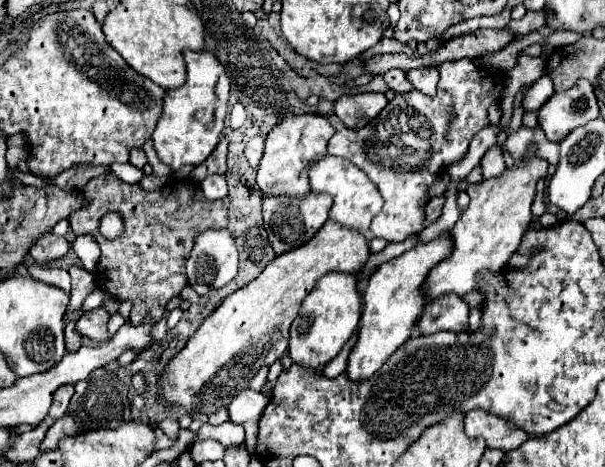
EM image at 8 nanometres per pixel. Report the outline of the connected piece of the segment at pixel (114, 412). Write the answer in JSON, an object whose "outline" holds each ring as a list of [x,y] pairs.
{"outline":[[[100,367],[96,371],[90,373],[88,379],[78,381],[76,391],[70,399],[68,411],[64,413],[64,417],[60,417],[58,421],[54,421],[44,437],[44,441],[40,443],[40,451],[52,451],[56,449],[58,441],[64,437],[74,437],[76,433],[84,433],[84,431],[92,431],[92,429],[114,429],[120,427],[124,421],[130,421],[130,409],[128,409],[128,389],[126,385],[118,379],[116,373],[112,373],[108,367]]]}

